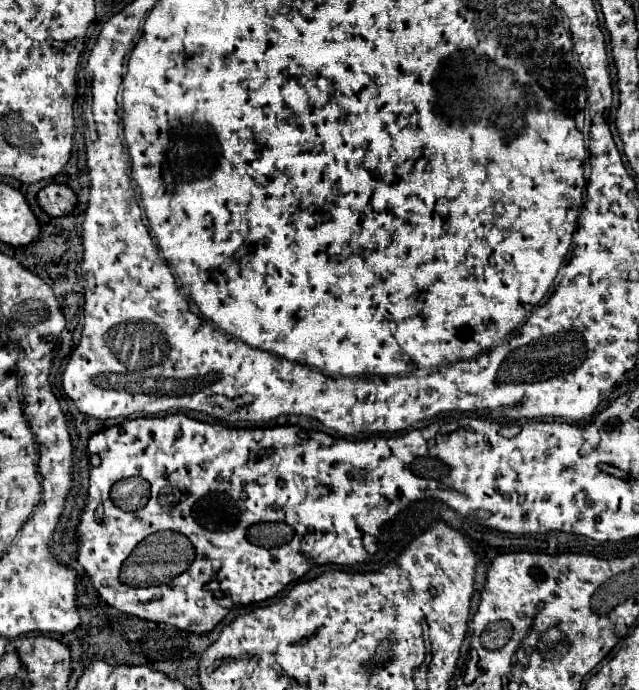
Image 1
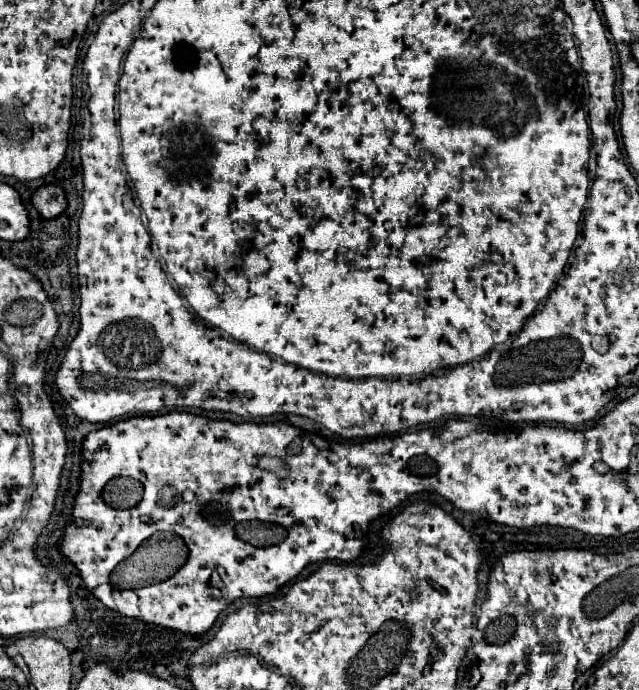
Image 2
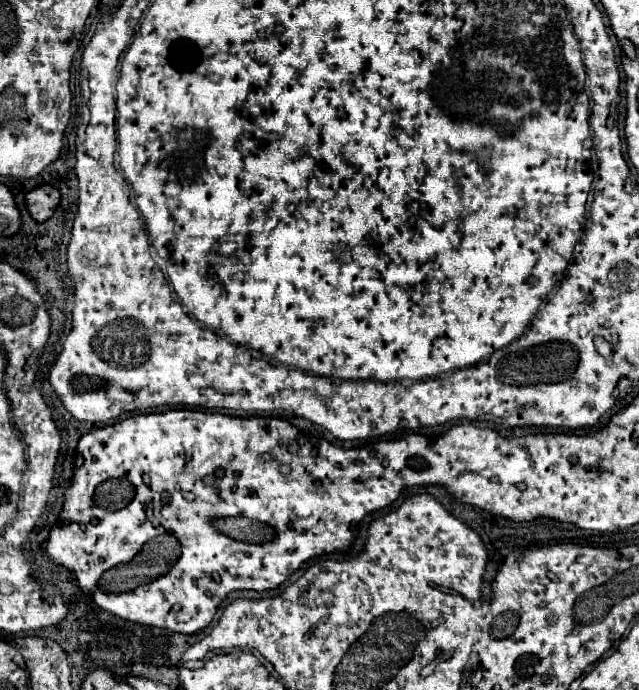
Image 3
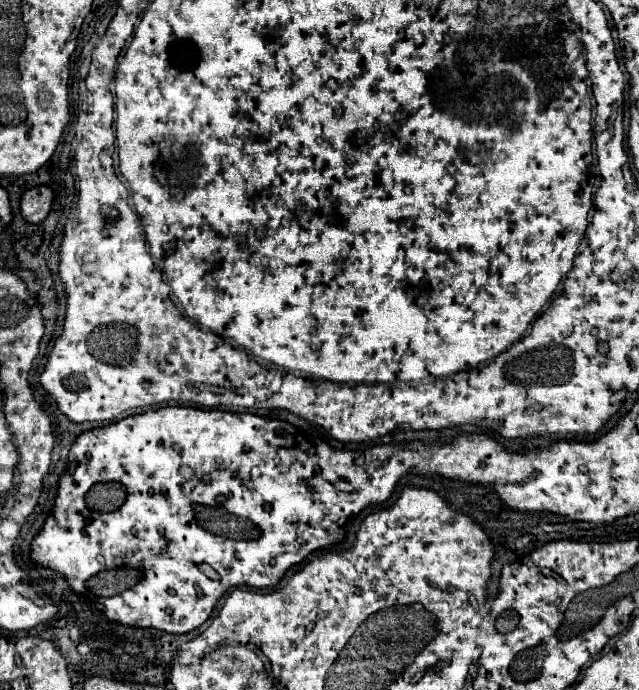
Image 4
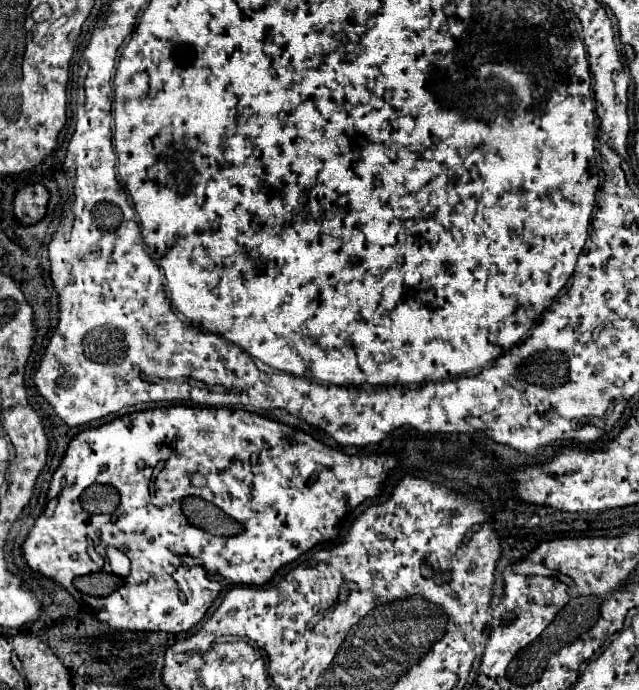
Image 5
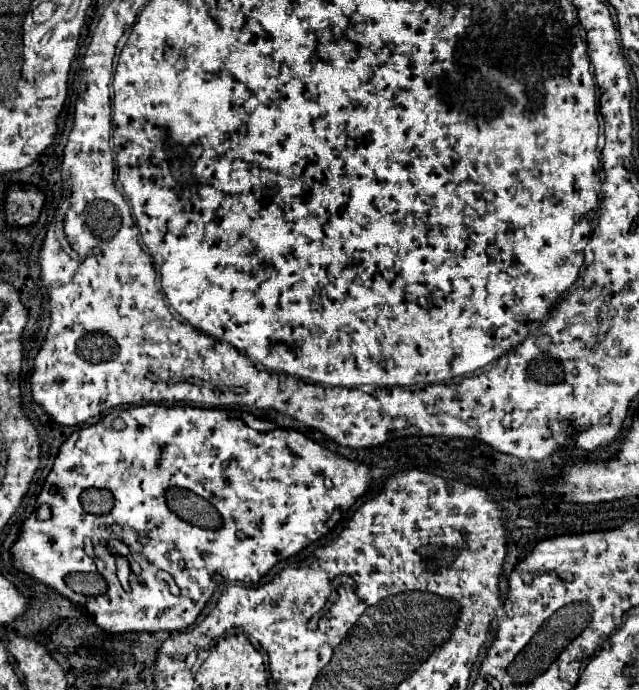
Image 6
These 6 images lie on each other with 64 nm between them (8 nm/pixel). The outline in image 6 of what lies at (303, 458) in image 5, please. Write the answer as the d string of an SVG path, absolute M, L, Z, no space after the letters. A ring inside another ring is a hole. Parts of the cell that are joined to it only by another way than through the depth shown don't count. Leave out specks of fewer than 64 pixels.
M146 404L146 406L136 406L136 408L128 408L128 410L114 410L112 414L108 414L106 418L102 418L98 424L92 424L92 426L86 426L86 428L80 428L76 430L60 448L60 454L56 456L56 462L54 462L54 468L52 472L48 474L46 478L46 484L42 488L42 494L38 496L38 504L48 504L52 508L52 518L50 520L36 520L36 518L30 518L24 522L22 526L22 532L20 532L20 538L18 542L12 546L12 554L14 554L14 566L22 572L26 572L28 576L44 582L46 586L54 588L56 592L60 592L62 596L70 598L72 602L84 606L88 610L88 614L94 616L94 622L96 626L108 630L108 632L158 632L158 630L168 630L168 632L174 632L174 630L184 630L188 628L190 624L196 622L196 618L200 616L200 612L204 610L204 606L208 604L208 600L212 598L214 590L216 590L216 574L222 576L226 582L244 582L244 584L256 584L276 562L280 560L286 560L294 554L298 554L302 548L306 548L308 544L320 540L322 536L330 534L330 528L326 526L328 518L332 516L332 512L336 508L342 508L342 506L352 506L360 496L364 496L366 492L370 492L370 482L372 482L372 476L370 476L370 466L364 464L364 462L358 462L358 460L348 460L344 456L338 456L338 454L332 454L324 448L320 448L320 444L316 444L314 440L310 440L308 436L304 436L302 432L298 430L288 430L288 428L278 428L276 424L272 422L266 422L266 420L260 420L256 418L254 414L250 412L230 412L230 410L206 410L206 408L192 408L192 406L164 406L158 404ZM86 488L106 488L114 494L114 508L108 512L108 514L102 514L102 516L96 516L96 514L88 514L82 504L80 504L80 494L86 490ZM172 488L182 488L182 490L190 490L198 496L202 496L204 500L208 500L216 510L214 510L214 522L200 522L198 526L192 526L184 520L180 520L170 508L168 508L168 492ZM112 524L118 524L124 534L122 536L114 536L122 542L128 544L130 552L136 554L136 562L140 564L148 564L148 566L142 566L142 572L140 574L132 574L130 576L130 586L132 590L130 592L108 592L108 594L102 594L102 596L82 596L82 594L72 594L72 590L66 586L64 578L66 574L70 572L96 572L96 564L90 556L86 556L84 552L84 538L90 536L92 540L94 538L102 538L102 540L110 540L112 538L112 532L110 532L110 526ZM130 530L136 532L136 538L130 538ZM158 570L166 570L172 574L174 582L178 584L180 588L180 598L176 598L174 594L170 594L168 590L168 584L164 580L158 580Z

